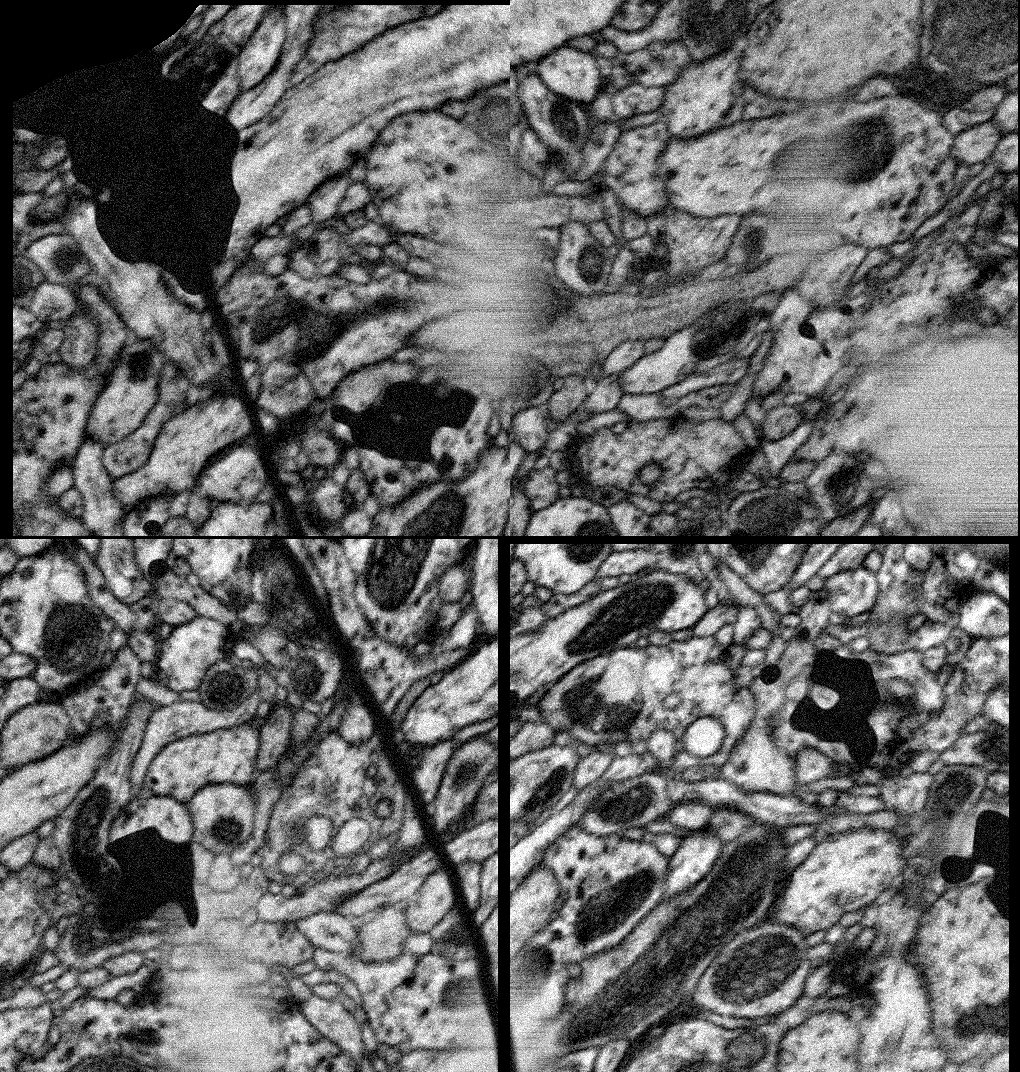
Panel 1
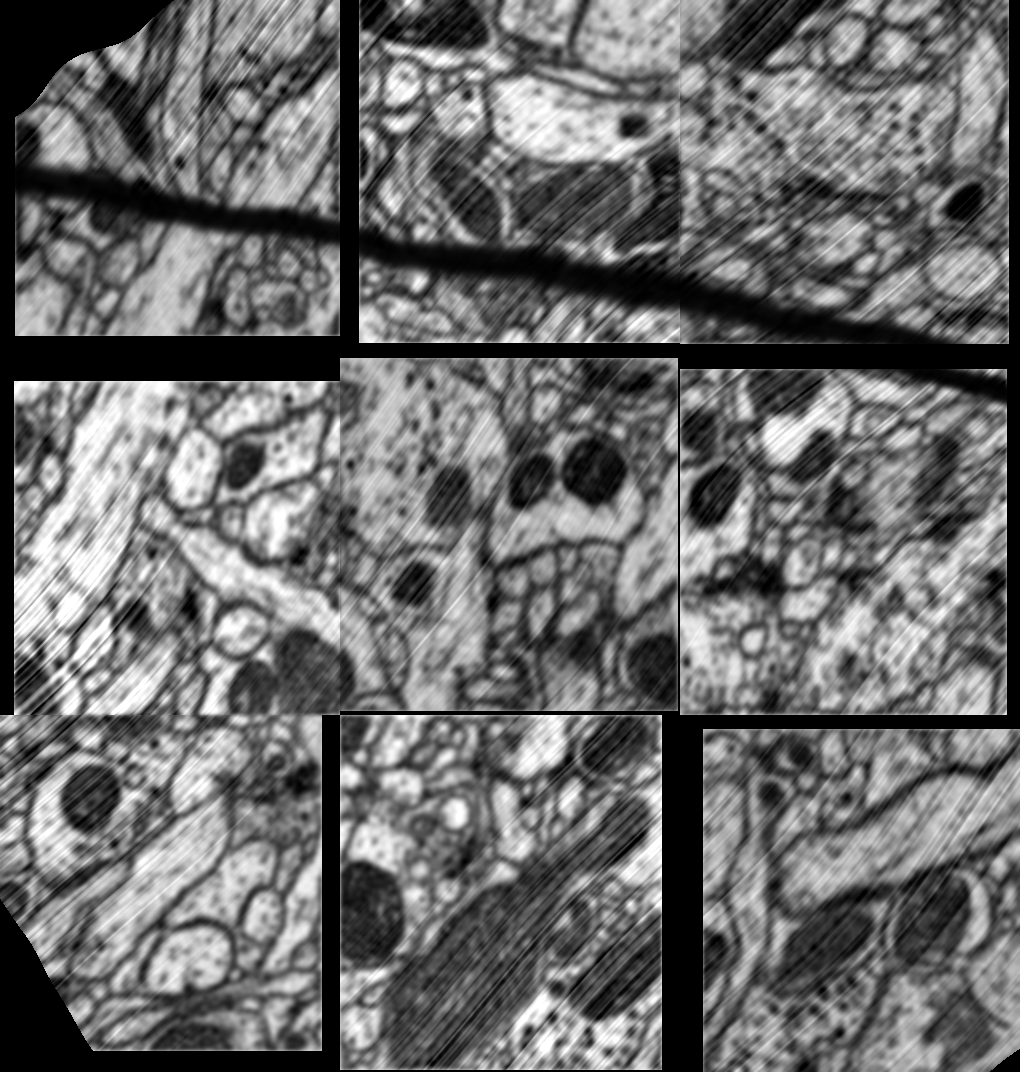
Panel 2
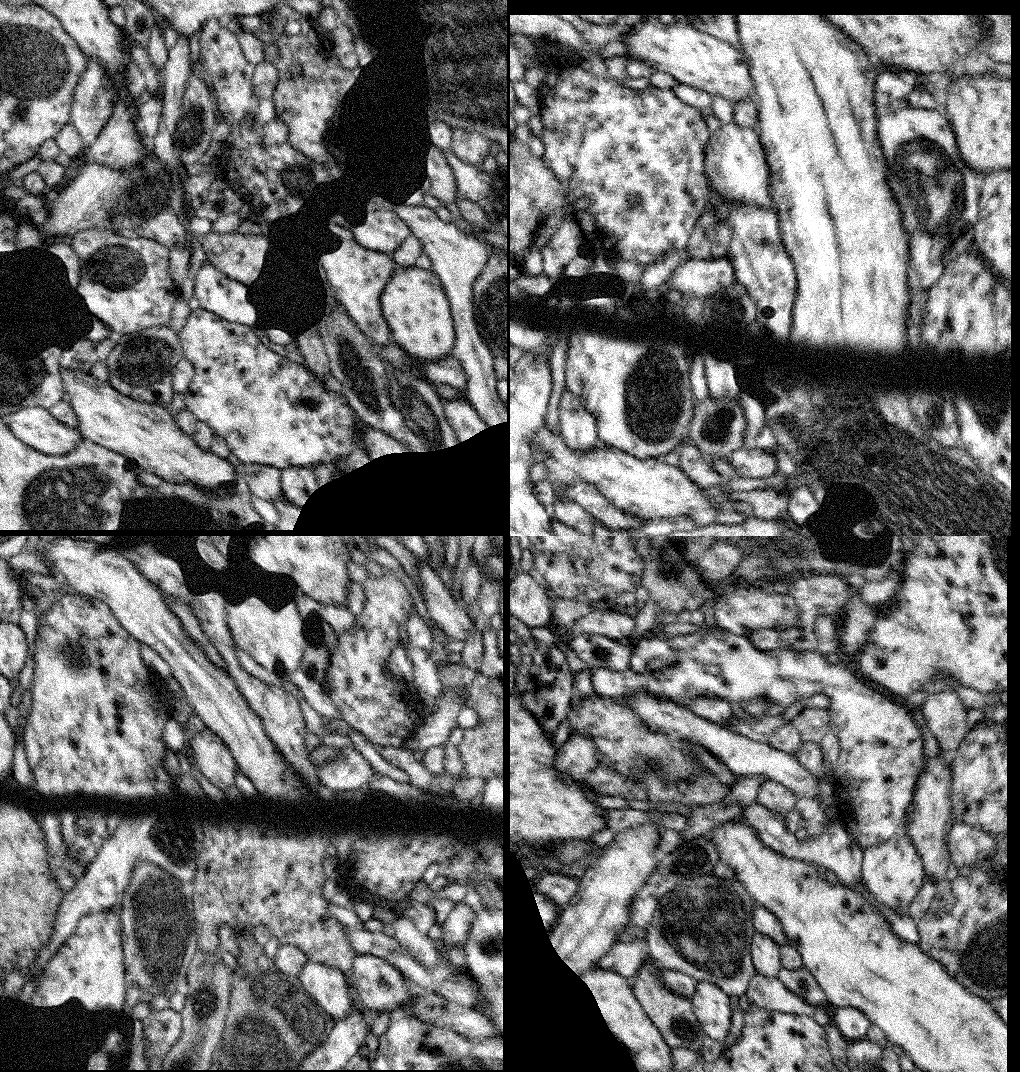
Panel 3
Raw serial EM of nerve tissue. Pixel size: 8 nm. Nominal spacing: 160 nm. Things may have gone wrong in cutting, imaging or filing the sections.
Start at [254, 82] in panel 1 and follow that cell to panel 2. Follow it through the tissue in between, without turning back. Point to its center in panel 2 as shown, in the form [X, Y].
[181, 124]

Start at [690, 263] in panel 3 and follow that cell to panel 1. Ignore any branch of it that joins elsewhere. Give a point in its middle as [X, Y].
[696, 855]

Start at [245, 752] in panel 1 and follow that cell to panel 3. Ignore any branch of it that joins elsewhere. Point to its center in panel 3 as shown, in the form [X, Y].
[359, 277]

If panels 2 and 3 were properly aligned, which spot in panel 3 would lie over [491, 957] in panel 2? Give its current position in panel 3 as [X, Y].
[952, 532]

